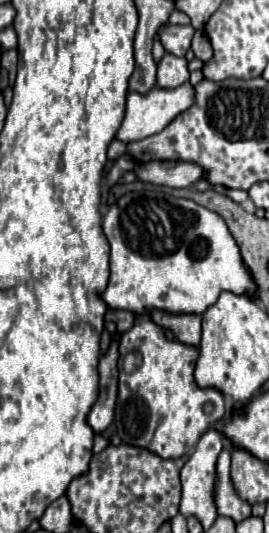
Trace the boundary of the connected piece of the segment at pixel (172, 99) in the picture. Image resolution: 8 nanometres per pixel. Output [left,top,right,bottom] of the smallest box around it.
[117,83,193,143]

